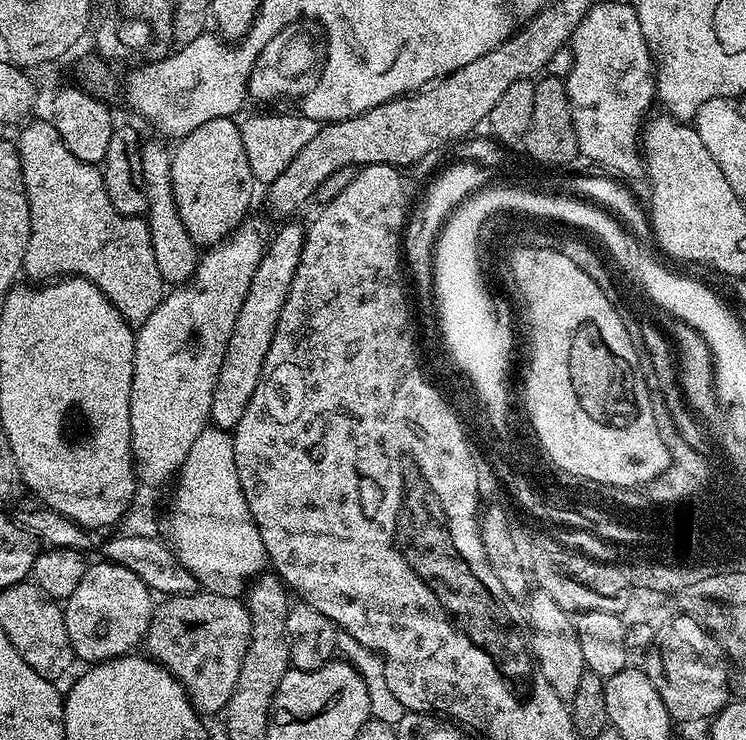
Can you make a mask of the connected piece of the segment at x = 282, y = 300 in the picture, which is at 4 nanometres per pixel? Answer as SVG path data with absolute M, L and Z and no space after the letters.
M296 222L281 223L276 236L274 232L269 239L268 248L262 254L262 262L258 262L258 270L254 270L250 290L246 290L246 302L242 302L242 310L238 310L238 322L234 322L226 354L222 358L222 370L214 386L211 423L215 427L236 429L238 422L242 422L242 414L246 414L246 406L250 406L250 398L254 398L254 390L266 362L266 350L270 350L270 342L274 342L274 330L278 326L282 306L286 306L290 282L294 282L294 274L302 258L306 228L303 223L292 223Z

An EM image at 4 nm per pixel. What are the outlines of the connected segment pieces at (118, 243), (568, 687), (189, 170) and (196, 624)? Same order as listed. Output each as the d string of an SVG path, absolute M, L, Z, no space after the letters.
M29 119L27 123L20 129L20 137L15 137L14 143L20 161L22 162L22 178L26 182L26 194L30 202L30 242L26 251L23 275L29 276L32 282L48 282L53 278L63 277L65 274L75 274L84 277L94 286L98 286L98 290L102 290L102 294L106 294L108 301L114 305L122 314L122 318L127 324L139 326L146 322L146 318L150 318L150 314L154 314L154 310L160 303L164 301L166 295L165 280L158 272L157 259L154 258L154 248L151 245L150 230L148 229L148 221L144 216L123 216L118 214L118 210L114 210L114 206L110 202L110 194L104 185L104 173L95 164L87 164L82 162L82 158L74 158L74 154L70 154L70 150L66 150L66 146L62 142L62 138L58 134L55 124L51 119L44 120Z
M536 590L526 601L526 619L532 654L536 657L536 669L542 674L542 678L546 678L550 690L554 690L558 698L571 702L578 691L578 682L586 671L573 613L562 610L562 606L558 606L558 602L550 598L550 594Z
M219 116L179 137L177 144L172 152L170 178L182 226L197 246L219 244L249 217L252 191L258 188L250 162L246 162L240 124L233 117Z
M203 590L185 596L169 595L163 602L165 604L161 608L159 605L153 611L152 621L148 627L147 655L159 662L174 678L180 680L180 685L188 692L188 701L196 707L197 712L205 717L212 716L215 712L216 715L223 713L224 707L230 702L230 694L234 694L238 670L242 670L242 662L250 646L252 619L247 603L235 596L219 596Z

